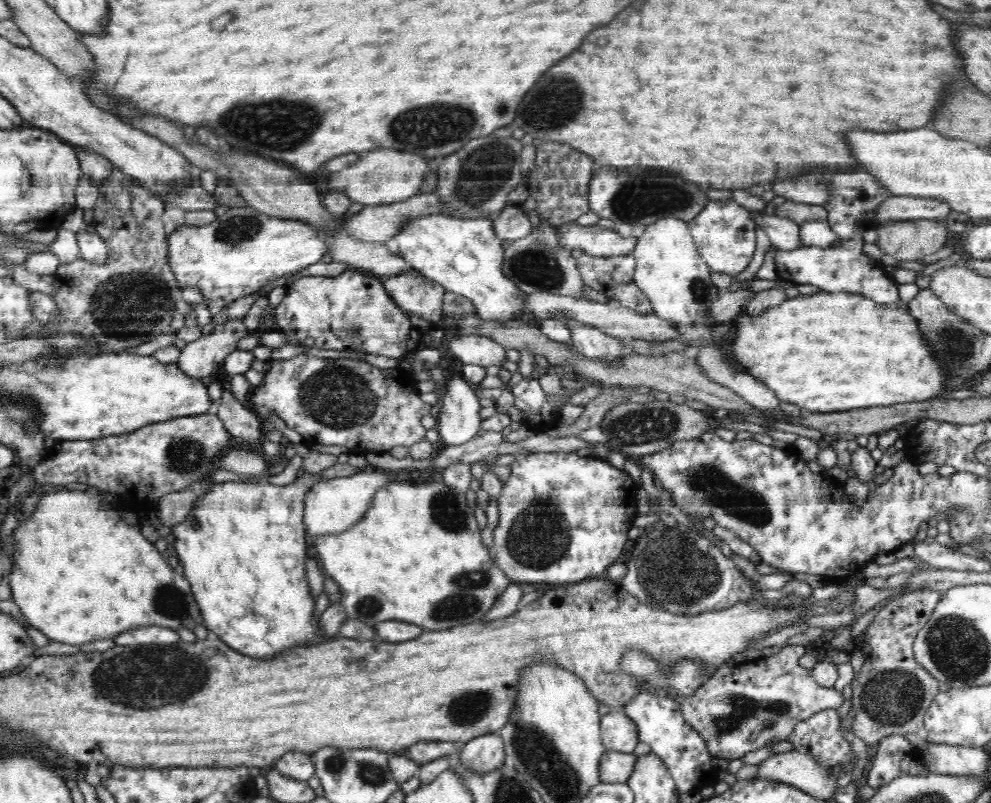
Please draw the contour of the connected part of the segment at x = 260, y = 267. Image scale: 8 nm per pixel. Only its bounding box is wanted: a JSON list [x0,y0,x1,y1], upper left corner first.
[166,207,329,315]

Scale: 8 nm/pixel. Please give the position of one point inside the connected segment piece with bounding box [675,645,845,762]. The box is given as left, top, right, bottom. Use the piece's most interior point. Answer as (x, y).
(754, 704)

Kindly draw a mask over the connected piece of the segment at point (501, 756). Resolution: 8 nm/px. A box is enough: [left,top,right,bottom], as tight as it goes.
[459,732,506,773]

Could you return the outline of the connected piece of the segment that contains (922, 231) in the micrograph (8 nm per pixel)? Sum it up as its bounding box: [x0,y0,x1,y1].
[876,220,950,261]

